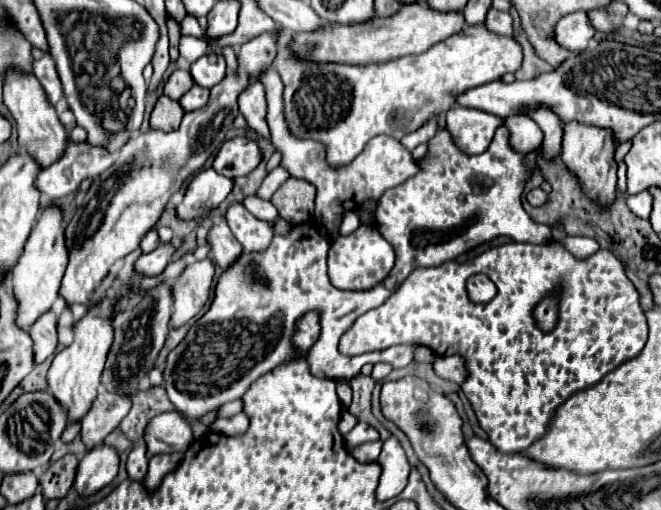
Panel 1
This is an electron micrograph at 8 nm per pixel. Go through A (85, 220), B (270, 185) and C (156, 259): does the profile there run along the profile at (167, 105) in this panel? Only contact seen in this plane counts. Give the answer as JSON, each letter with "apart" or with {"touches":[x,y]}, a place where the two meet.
{"A":{"touches":[173,129]},"B":"apart","C":"apart"}

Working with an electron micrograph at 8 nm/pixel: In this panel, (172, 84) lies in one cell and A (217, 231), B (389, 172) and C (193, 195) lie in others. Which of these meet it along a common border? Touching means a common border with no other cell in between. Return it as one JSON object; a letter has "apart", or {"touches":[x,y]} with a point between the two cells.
{"A":"apart","B":"apart","C":"apart"}

